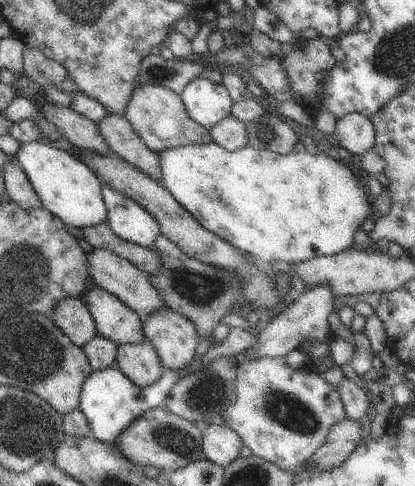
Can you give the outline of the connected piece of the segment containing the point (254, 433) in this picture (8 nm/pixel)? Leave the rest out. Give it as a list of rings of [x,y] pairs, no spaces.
[[[240,352],[234,368],[238,398],[222,419],[254,455],[282,470],[292,470],[308,460],[326,442],[332,426],[347,416],[337,386],[327,382],[314,365],[307,371],[295,370],[287,365],[285,357],[256,360]]]

